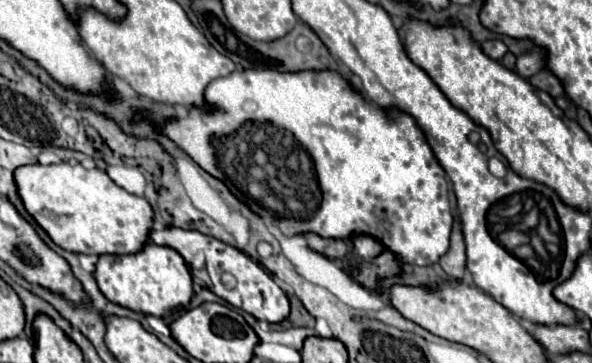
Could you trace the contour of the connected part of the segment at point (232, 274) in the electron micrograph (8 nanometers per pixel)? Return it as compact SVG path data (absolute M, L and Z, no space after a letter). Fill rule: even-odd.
M164 227L160 231L152 229L150 241L156 245L166 245L166 247L176 249L184 257L190 269L206 267L212 281L210 291L218 295L220 299L224 299L226 303L230 303L232 307L242 309L254 315L258 321L266 321L266 323L280 323L288 317L290 301L286 293L270 279L270 275L254 259L250 259L240 249L228 243L222 243L210 235L202 235L200 231L186 231L180 227Z

